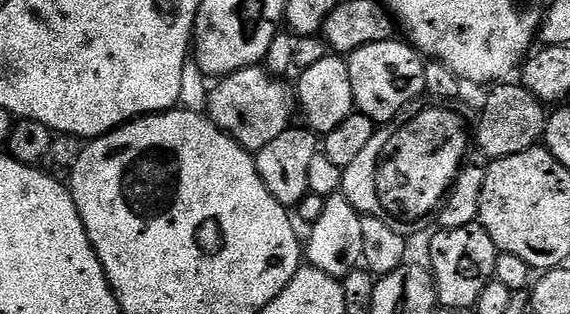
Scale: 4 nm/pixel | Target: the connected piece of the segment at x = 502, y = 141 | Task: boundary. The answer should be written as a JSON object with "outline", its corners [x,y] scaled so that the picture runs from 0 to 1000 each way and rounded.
{"outline":[[[874,264],[858,287],[846,334],[846,376],[839,385],[837,484],[853,506],[905,494],[921,475],[939,471],[953,446],[961,369],[953,325],[916,274],[914,264]]]}

